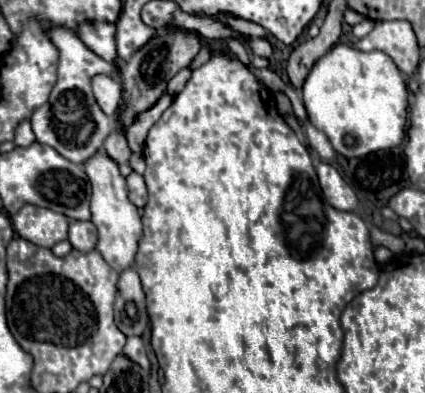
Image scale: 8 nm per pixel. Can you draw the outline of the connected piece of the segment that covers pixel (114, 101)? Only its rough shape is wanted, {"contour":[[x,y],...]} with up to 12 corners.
{"contour":[[107,74],[91,80],[101,110],[111,116],[119,108],[121,84]]}

